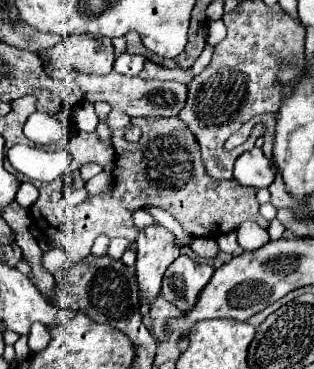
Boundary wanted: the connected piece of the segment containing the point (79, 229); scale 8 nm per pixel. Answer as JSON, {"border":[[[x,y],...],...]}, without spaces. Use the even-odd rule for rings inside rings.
{"border":[[[150,117],[150,119],[132,119],[134,127],[140,127],[142,137],[136,143],[124,141],[124,131],[116,131],[116,179],[114,179],[114,191],[102,193],[96,197],[88,197],[84,203],[80,203],[74,209],[74,241],[70,249],[66,251],[70,263],[82,261],[96,239],[96,235],[106,233],[108,237],[128,237],[130,243],[136,241],[138,229],[134,225],[130,213],[134,209],[140,209],[144,205],[156,205],[162,209],[168,209],[186,229],[186,233],[194,237],[218,237],[216,233],[228,233],[234,231],[244,221],[258,221],[264,223],[264,219],[258,213],[258,201],[256,201],[256,189],[252,187],[240,187],[236,179],[230,181],[212,181],[200,161],[200,149],[190,133],[190,129],[178,119],[178,117]]]}

